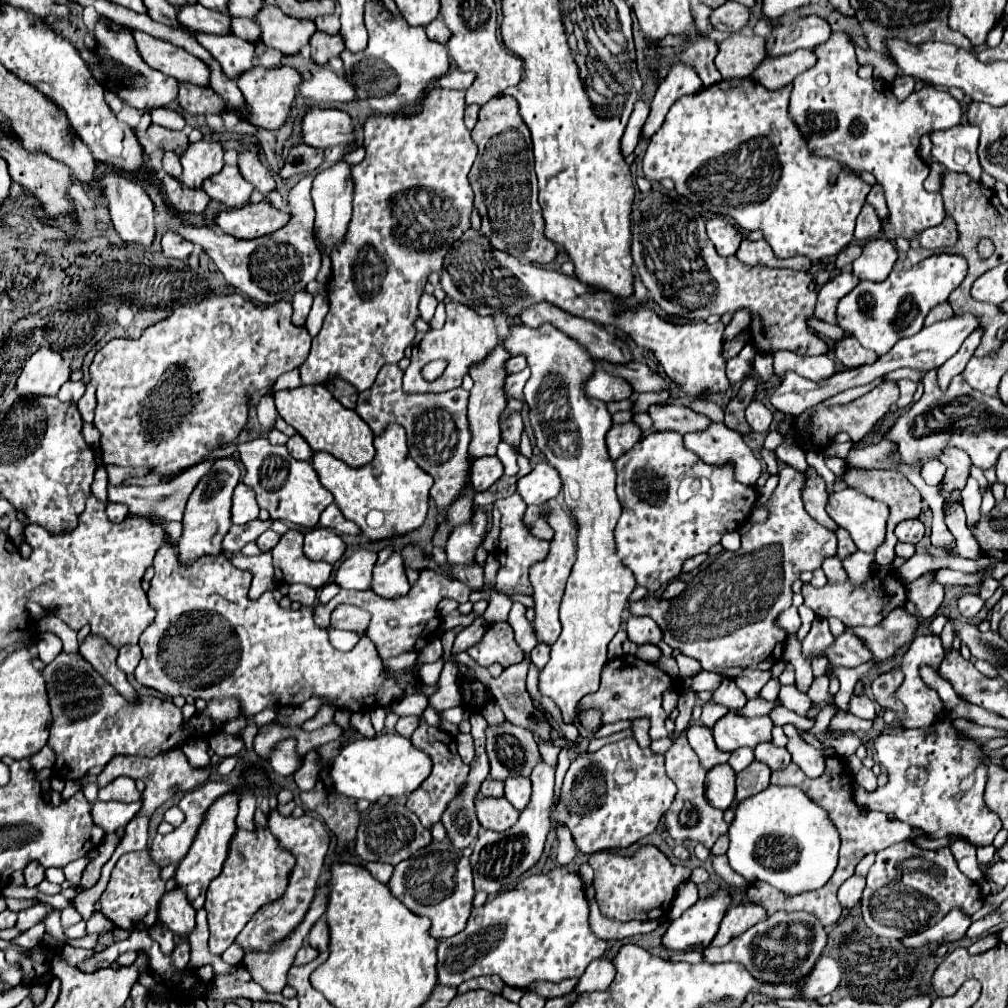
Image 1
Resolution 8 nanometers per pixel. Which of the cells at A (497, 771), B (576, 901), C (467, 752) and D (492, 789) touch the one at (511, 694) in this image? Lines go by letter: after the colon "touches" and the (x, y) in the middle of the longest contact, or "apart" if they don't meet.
A: touches (522, 727)
B: apart
C: apart
D: apart

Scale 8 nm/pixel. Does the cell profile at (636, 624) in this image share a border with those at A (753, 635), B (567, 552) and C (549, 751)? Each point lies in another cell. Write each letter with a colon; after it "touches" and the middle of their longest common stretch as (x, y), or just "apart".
A: touches (653, 620)
B: apart
C: apart

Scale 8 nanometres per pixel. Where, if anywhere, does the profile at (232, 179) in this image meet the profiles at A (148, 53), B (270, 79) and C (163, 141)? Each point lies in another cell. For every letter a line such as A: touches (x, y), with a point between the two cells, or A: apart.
A: apart
B: apart
C: apart

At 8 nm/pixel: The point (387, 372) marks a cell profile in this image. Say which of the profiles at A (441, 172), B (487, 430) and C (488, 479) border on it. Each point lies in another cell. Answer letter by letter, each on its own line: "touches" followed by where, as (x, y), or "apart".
A: touches (376, 375)
B: touches (468, 428)
C: touches (468, 471)

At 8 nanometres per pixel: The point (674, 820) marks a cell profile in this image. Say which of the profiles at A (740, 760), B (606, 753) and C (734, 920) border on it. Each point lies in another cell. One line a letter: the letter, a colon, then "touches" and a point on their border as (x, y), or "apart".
A: apart
B: touches (672, 781)
C: apart

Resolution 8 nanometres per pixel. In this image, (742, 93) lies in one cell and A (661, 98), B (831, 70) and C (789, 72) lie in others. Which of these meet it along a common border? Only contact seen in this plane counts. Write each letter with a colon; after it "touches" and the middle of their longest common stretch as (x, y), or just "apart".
A: touches (669, 109)
B: touches (805, 141)
C: touches (765, 86)

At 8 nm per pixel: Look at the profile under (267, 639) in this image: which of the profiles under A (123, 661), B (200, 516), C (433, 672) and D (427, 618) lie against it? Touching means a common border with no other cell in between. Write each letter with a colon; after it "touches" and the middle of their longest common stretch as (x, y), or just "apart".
A: touches (139, 659)
B: touches (195, 561)
C: touches (423, 679)
D: touches (365, 631)

